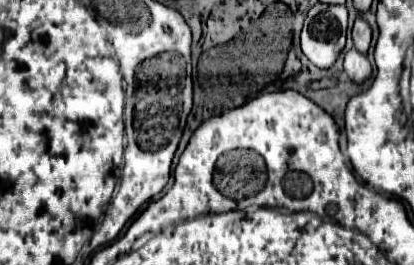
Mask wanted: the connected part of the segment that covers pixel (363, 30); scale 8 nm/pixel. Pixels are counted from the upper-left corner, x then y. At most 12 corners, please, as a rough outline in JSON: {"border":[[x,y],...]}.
{"border":[[363,16],[355,20],[353,42],[367,54],[371,44],[371,26]]}

